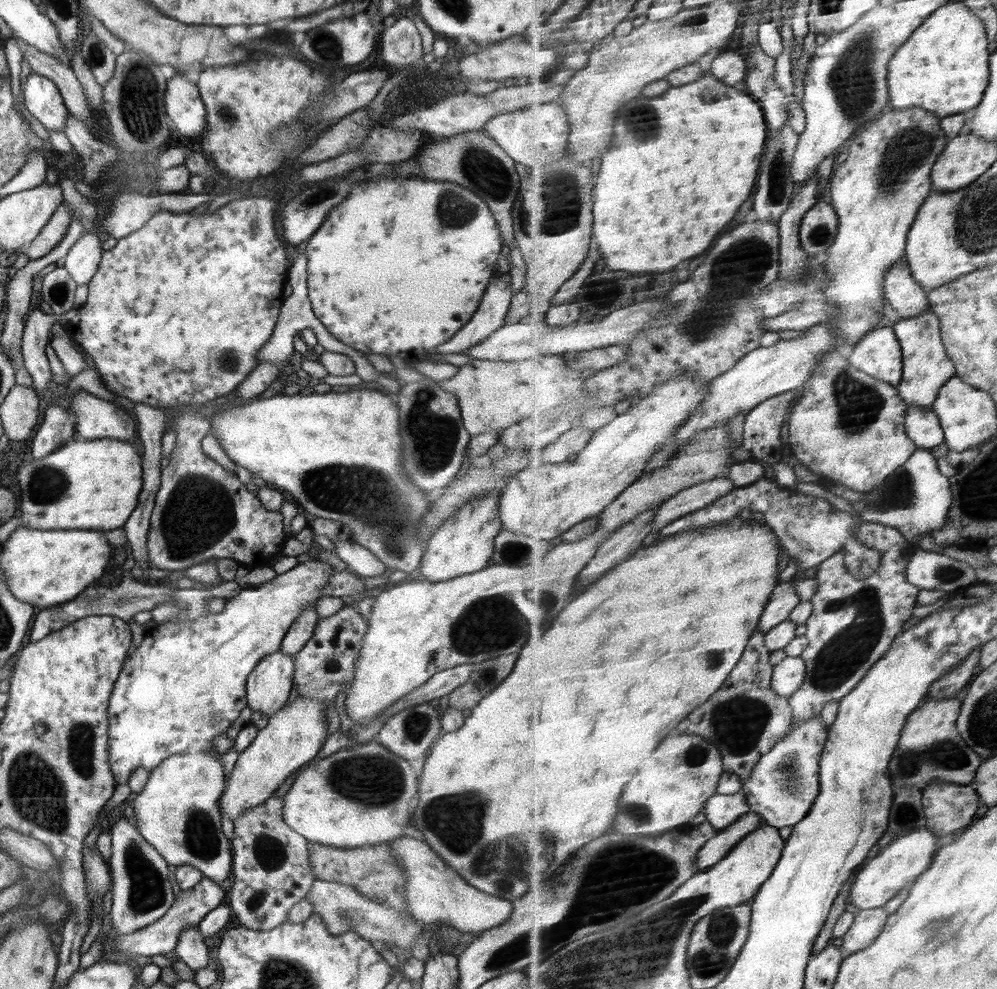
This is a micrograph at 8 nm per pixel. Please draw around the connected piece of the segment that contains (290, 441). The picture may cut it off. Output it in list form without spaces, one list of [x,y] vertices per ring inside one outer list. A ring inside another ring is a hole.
[[[302,389],[257,399],[216,413],[211,433],[226,456],[250,474],[262,478],[296,505],[318,518],[338,521],[352,531],[356,543],[368,548],[392,573],[412,572],[421,564],[424,547],[418,538],[420,519],[429,502],[400,472],[401,439],[397,403],[376,389],[306,393]]]

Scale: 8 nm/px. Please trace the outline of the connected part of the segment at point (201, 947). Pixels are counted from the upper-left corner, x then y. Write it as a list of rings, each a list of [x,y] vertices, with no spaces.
[[[197,928],[186,930],[180,937],[176,946],[177,957],[190,967],[192,971],[200,971],[210,967],[210,952],[204,944],[204,939]]]

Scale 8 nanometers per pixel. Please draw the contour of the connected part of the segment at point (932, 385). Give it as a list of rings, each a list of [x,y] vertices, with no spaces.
[[[928,310],[920,316],[901,319],[894,327],[905,356],[904,380],[898,386],[899,394],[911,406],[932,408],[939,400],[940,391],[958,375],[956,363],[944,342],[942,320],[935,311]]]

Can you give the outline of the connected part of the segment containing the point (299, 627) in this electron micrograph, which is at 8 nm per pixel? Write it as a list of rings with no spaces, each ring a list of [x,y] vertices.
[[[306,607],[296,617],[296,621],[290,625],[288,632],[282,639],[280,651],[286,654],[295,655],[312,638],[314,628],[319,616],[315,607]]]

